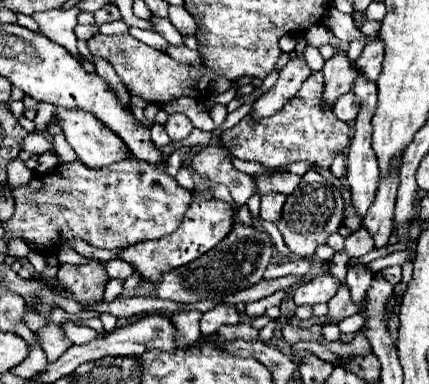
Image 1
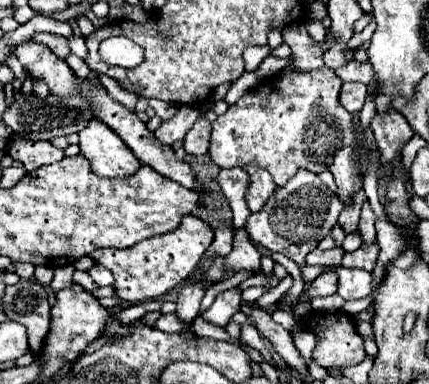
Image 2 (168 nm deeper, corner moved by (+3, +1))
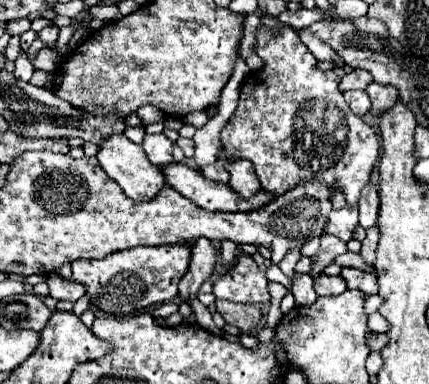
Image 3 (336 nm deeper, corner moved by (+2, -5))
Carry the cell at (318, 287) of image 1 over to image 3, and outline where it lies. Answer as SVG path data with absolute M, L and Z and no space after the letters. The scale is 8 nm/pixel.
M318 276L314 278L314 290L318 296L332 296L332 294L342 294L346 290L346 282L342 276Z

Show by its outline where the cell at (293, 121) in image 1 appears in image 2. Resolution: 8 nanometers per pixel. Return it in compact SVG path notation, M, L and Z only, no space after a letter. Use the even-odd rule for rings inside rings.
M327 66L301 72L289 70L259 84L255 90L245 92L223 116L217 116L211 132L209 156L219 168L245 166L245 162L257 162L265 166L277 186L283 186L299 168L313 174L329 170L337 180L337 194L343 204L349 204L353 194L363 186L363 162L367 150L357 136L353 114L349 114L339 102L341 80ZM313 122L329 122L329 128L319 128L319 144L305 144L305 132Z

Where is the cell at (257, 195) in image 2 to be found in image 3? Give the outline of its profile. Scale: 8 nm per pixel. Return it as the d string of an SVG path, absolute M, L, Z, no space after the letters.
M240 160L234 162L226 168L230 172L230 186L242 196L242 198L250 198L256 196L256 192L262 190L262 186L258 184L258 176L254 172L254 164L250 164L250 160Z

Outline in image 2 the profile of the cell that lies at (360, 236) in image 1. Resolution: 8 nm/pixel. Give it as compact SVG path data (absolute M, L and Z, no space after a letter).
M369 202L363 204L361 210L361 220L359 220L359 234L365 242L373 242L375 240L375 214L369 206Z

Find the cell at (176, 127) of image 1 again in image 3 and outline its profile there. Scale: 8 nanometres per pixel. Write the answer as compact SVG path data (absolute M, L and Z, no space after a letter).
M166 134L146 136L142 142L142 148L154 166L168 166L170 162L174 162L172 160L172 142L168 140Z

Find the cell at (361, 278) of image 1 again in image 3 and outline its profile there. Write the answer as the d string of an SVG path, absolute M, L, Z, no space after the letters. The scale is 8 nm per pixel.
M376 226L370 228L370 230L366 230L366 238L364 238L362 250L360 250L360 256L362 256L362 260L366 264L374 264L374 260L376 260L376 244L378 244L378 238L380 238L380 234L378 234L378 228Z

